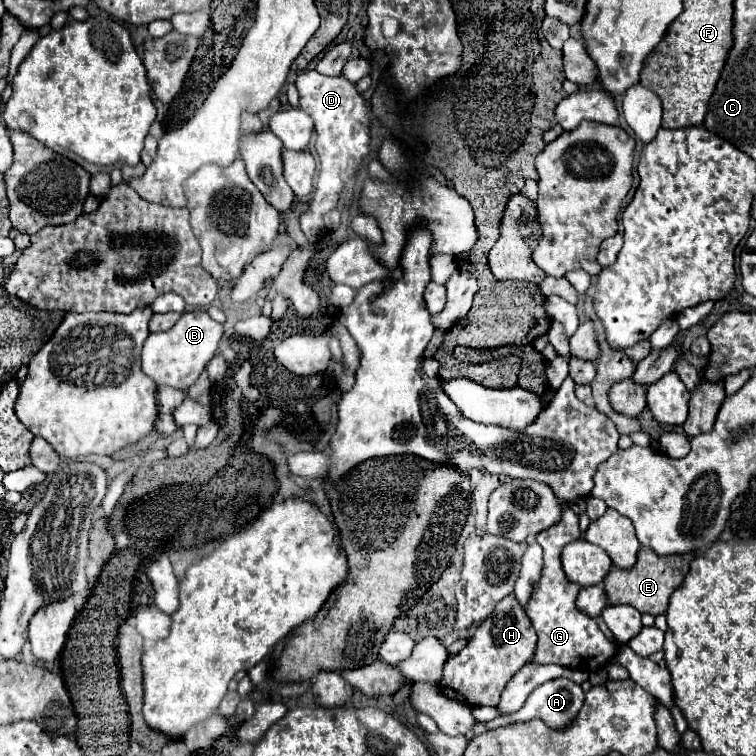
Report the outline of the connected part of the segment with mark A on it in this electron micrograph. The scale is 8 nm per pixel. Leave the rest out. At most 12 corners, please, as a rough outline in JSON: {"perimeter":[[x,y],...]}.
{"perimeter":[[568,678],[538,686],[516,714],[485,725],[542,718],[564,728],[576,718],[584,690]]}

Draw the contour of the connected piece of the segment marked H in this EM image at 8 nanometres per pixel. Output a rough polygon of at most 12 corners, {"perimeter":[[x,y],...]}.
{"perimeter":[[506,596],[444,664],[438,690],[498,706],[534,658],[536,630]]}

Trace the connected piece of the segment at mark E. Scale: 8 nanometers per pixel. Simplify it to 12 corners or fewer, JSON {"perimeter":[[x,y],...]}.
{"perimeter":[[640,548],[602,580],[608,604],[666,614],[694,554]]}

